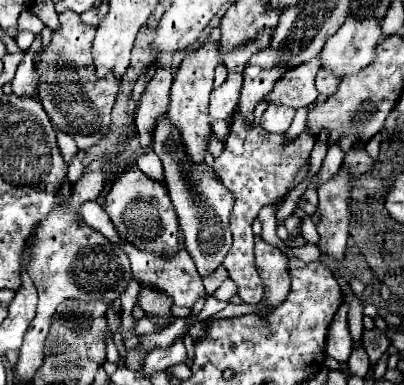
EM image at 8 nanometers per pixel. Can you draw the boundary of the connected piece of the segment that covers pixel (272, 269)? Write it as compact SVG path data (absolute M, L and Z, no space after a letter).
M254 236L254 260L256 260L256 270L260 272L260 278L264 282L264 298L258 302L254 314L260 318L266 318L268 312L280 306L290 288L290 274L288 274L288 256L278 250L272 244L262 242L260 236Z

